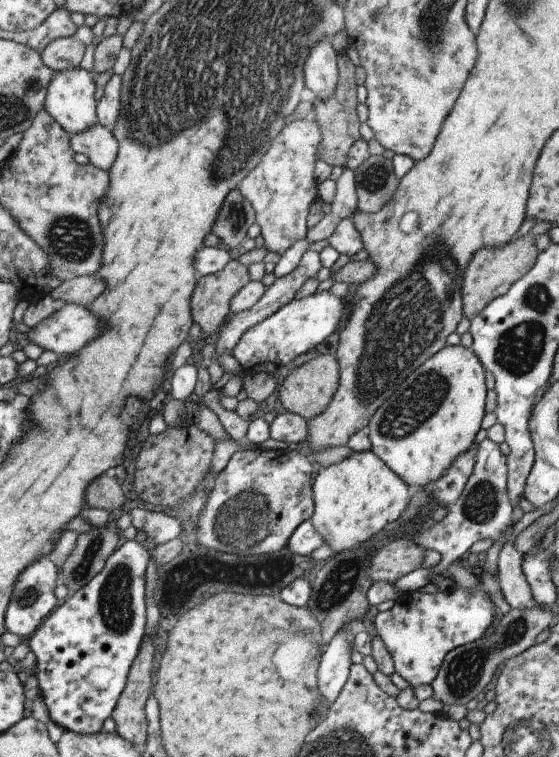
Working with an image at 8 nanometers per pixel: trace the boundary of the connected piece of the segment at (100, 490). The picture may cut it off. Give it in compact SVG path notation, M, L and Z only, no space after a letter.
M103 474L103 478L97 478L95 482L91 482L91 486L87 486L87 494L85 494L85 504L90 508L103 508L109 512L109 517L117 508L121 508L125 502L125 496L120 487L120 482L113 474L107 476Z

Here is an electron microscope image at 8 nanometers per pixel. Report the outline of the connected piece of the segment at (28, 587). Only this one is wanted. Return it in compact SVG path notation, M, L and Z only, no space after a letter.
M39 557L39 562L35 561L27 570L23 570L23 574L19 574L19 582L15 582L13 586L11 602L5 610L5 630L25 639L29 638L48 614L59 605L60 602L53 593L58 580L57 569L48 557Z

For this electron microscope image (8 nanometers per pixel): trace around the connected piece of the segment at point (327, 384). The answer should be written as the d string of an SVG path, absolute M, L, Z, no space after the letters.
M315 354L314 358L299 364L282 379L277 394L286 411L307 419L319 414L329 402L338 385L338 366L333 355Z

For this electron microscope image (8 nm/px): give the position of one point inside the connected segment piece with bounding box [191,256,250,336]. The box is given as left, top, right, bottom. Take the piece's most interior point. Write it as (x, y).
(210, 304)

